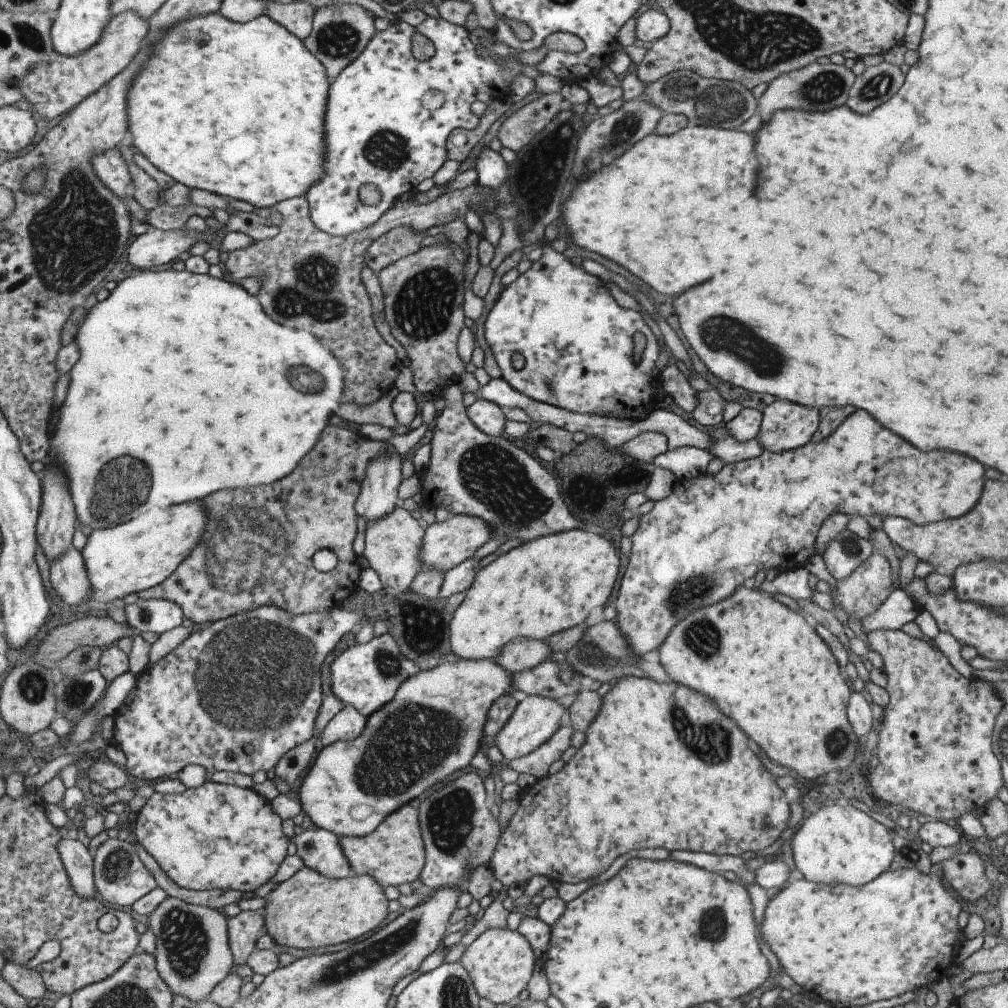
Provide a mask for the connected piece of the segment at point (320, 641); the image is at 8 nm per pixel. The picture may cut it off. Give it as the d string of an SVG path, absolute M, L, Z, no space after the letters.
M263 605L249 612L243 612L232 618L222 618L213 621L201 632L190 633L182 643L159 659L153 666L144 668L140 674L135 675L134 686L119 708L113 715L113 742L119 745L126 758L122 767L127 774L139 780L157 780L163 776L175 776L179 770L188 764L197 764L203 770L211 774L215 770L227 770L227 772L239 772L251 776L256 770L267 771L273 768L275 763L291 747L300 745L303 741L311 739L314 732L314 718L321 700L321 683L319 681L319 668L321 662L331 650L335 643L346 632L355 631L367 621L367 616L361 611L342 611L340 606L334 606L329 611L320 613L309 613L306 615L294 615L275 605Z

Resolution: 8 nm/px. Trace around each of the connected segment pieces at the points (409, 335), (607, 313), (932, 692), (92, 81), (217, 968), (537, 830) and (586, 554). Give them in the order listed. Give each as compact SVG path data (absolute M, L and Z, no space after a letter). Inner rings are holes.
M449 242L449 246L447 248L442 247L435 247L435 246L428 246L415 251L413 254L407 255L406 257L400 258L397 262L382 268L377 276L378 276L378 283L379 288L381 291L383 306L384 306L384 317L389 327L389 332L391 336L397 340L397 342L403 346L403 350L405 350L405 354L409 359L409 368L412 372L412 381L415 385L416 390L419 393L424 393L425 395L435 395L440 390L444 389L445 387L455 384L459 379L459 375L464 372L464 364L460 361L457 349L456 349L456 340L461 328L463 328L463 311L462 311L462 294L463 294L463 266L465 263L465 259L468 256L468 246L466 243L466 254L462 254L461 250L457 248L452 242Z
M540 243L539 246L543 256L502 288L483 322L483 336L493 354L493 362L500 370L500 377L513 390L535 402L544 402L582 415L615 419L623 413L624 418L633 420L631 415L641 419L649 416L652 410L660 409L655 404L657 392L662 389L659 375L655 379L651 377L659 346L641 315L634 309L624 309L615 304L599 278L589 276L581 266L570 264L561 253L547 247L547 244ZM637 334L643 336L645 347L639 360L633 360L633 340ZM513 354L521 354L521 370L511 365Z
M900 630L871 631L866 633L865 642L883 660L881 670L886 674L884 689L889 698L883 708L883 722L878 734L876 757L879 763L870 769L867 776L873 796L909 808L929 820L956 820L959 814L967 811L977 812L978 815L984 804L1004 786L990 739L995 717L1003 704L992 691L991 682L974 676L968 679L960 676L938 649Z
M131 11L115 15L104 26L99 40L87 51L73 56L53 51L49 59L35 63L34 68L29 67L20 82L14 79L10 85L31 104L30 114L37 114L45 121L53 120L99 90L134 59L148 32L147 24L148 20L141 20Z
M165 897L149 915L148 929L155 937L153 954L161 980L174 996L193 1002L207 1001L211 989L221 982L232 968L232 954L228 947L227 917L221 910L185 903L176 897Z
M626 676L611 683L610 690L601 698L595 720L589 724L585 732L583 744L575 750L573 758L557 772L538 779L519 792L518 808L512 815L507 827L500 834L489 865L495 883L505 886L524 885L535 874L543 875L553 884L561 882L576 883L591 876L601 874L613 862L613 858L639 850L639 848L665 848L665 850L693 850L693 852L715 852L739 856L743 852L759 852L773 844L779 834L787 826L789 805L785 801L783 791L775 784L775 778L761 766L759 758L749 750L745 734L737 728L737 724L723 716L717 708L711 706L707 698L677 683L657 683L644 677Z
M582 527L519 544L474 574L469 588L463 592L463 600L452 612L449 621L449 650L465 660L493 660L505 644L527 636L523 632L531 632L528 638L544 641L551 634L565 628L583 626L589 610L605 607L617 580L617 570L619 559L613 545L601 533L596 535Z

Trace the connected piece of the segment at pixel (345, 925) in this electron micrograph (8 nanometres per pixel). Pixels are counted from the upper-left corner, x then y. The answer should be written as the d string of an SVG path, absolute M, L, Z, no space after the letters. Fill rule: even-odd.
M301 867L266 894L265 905L259 912L264 922L263 933L275 944L295 950L315 950L349 942L375 930L388 914L387 902L382 887L369 875L329 879Z

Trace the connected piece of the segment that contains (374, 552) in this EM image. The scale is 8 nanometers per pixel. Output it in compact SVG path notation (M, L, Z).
M398 503L386 515L367 521L364 527L364 546L361 558L367 561L381 583L381 588L389 596L395 596L407 590L413 582L420 567L420 542L424 532L424 524L411 517L405 504Z

